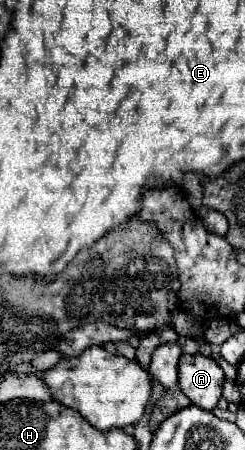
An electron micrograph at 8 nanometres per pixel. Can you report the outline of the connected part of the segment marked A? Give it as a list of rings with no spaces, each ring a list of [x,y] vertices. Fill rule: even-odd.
[[[183,353],[179,361],[179,387],[201,409],[211,411],[223,395],[223,369],[201,353]]]

